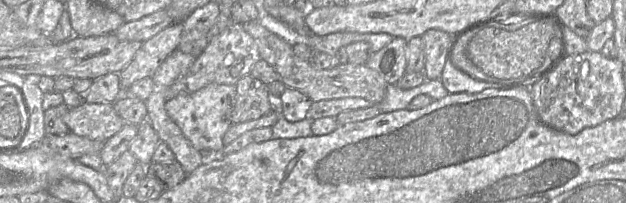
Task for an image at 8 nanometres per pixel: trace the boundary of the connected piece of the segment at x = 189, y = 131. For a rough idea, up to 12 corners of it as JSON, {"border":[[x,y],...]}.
{"border":[[210,84],[165,102],[198,151],[224,147],[235,85]]}

